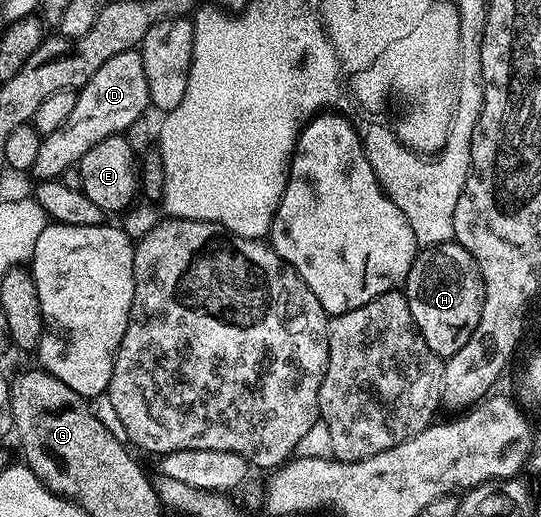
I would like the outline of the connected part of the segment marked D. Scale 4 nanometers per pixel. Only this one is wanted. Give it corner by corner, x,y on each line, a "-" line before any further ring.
138,49
117,52
117,56
105,60
97,72
77,91
77,104
73,113
57,132
46,135
40,141
35,163
30,168
39,180
55,180
72,168
101,140
122,135
146,110
149,110
149,86
145,84
145,68

